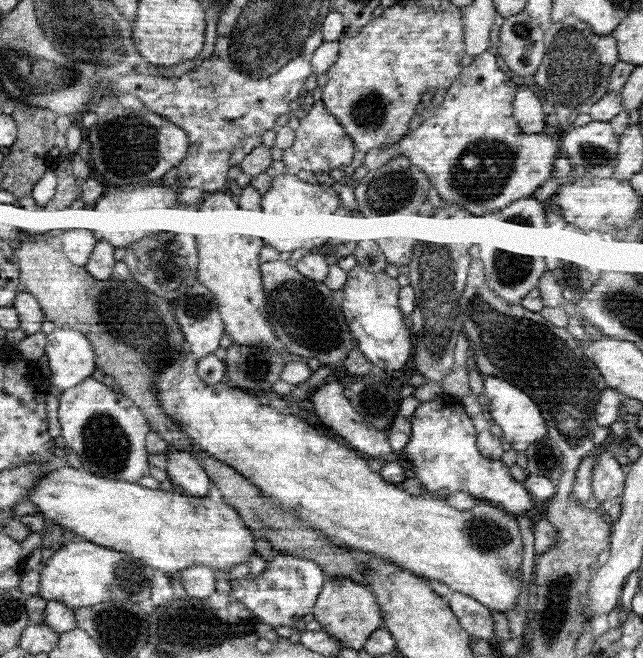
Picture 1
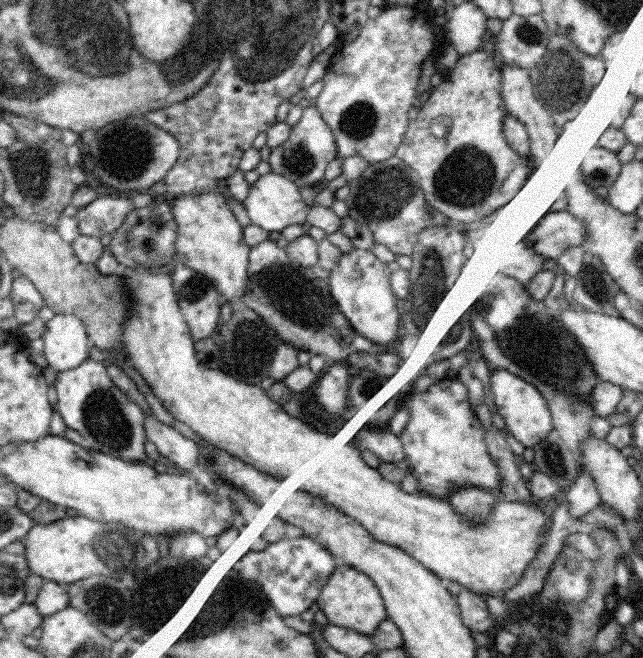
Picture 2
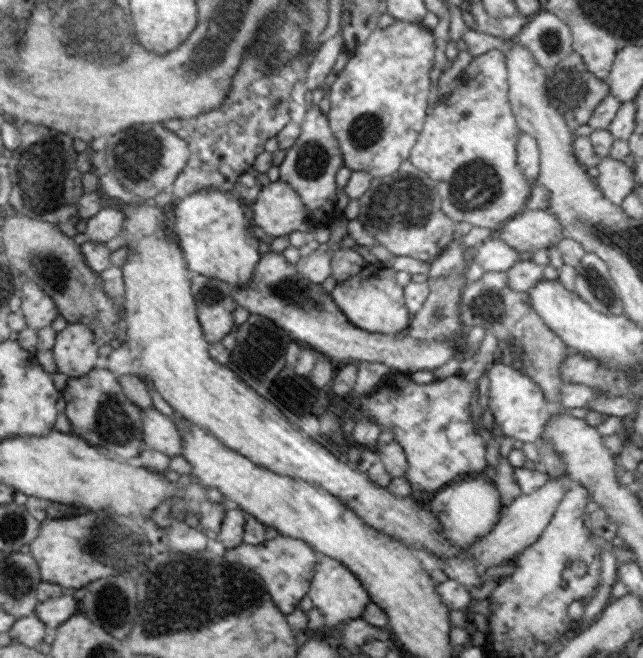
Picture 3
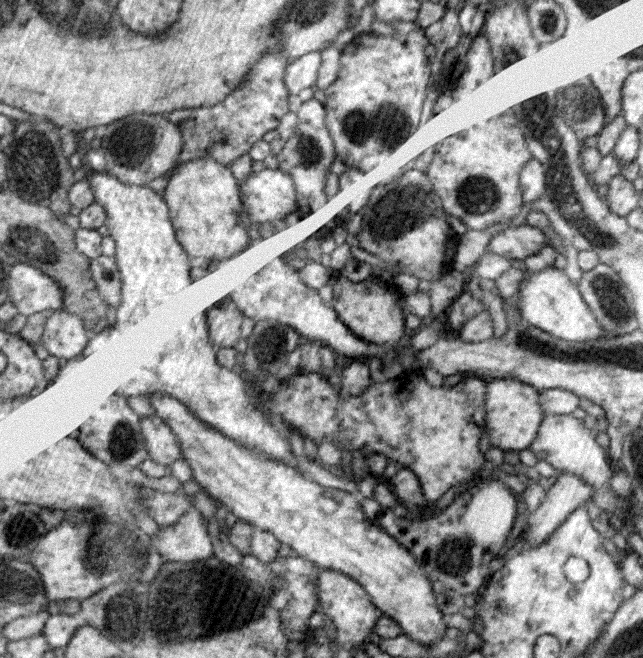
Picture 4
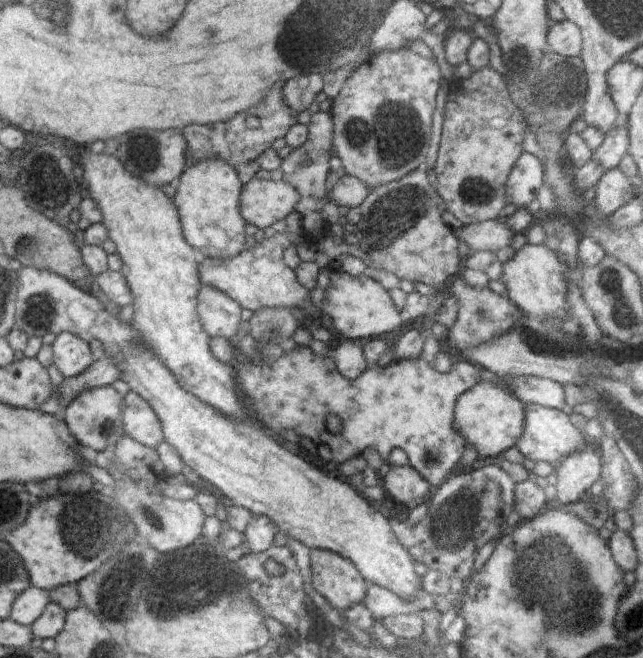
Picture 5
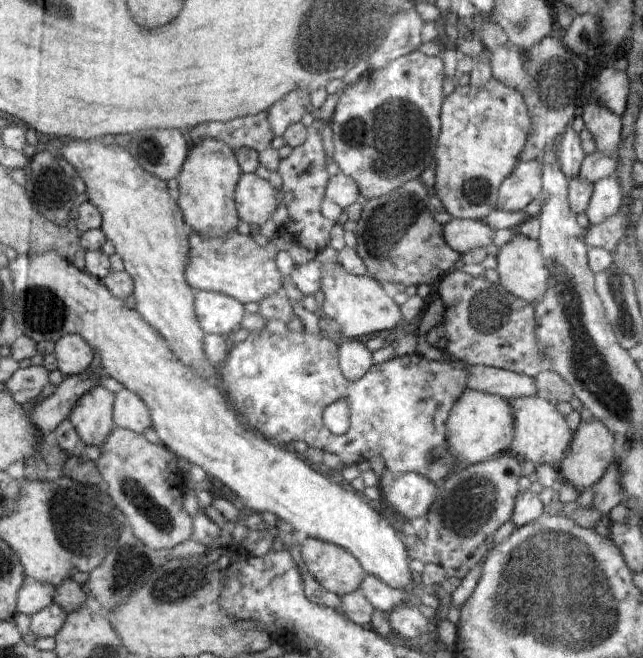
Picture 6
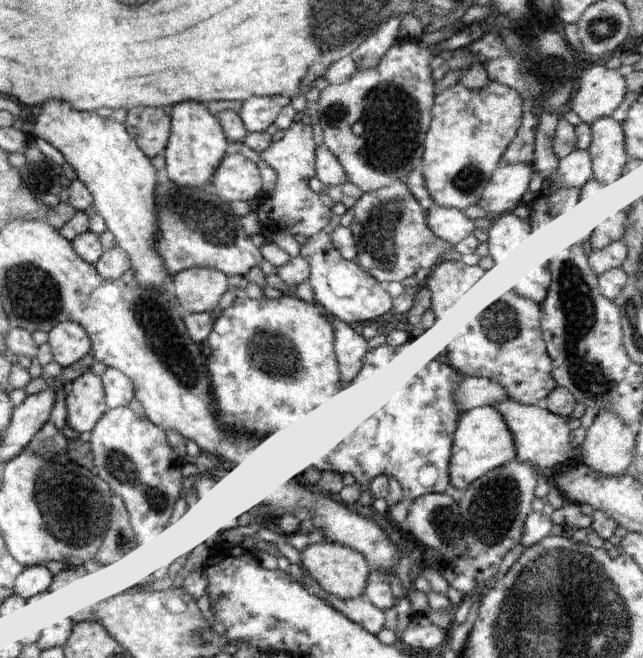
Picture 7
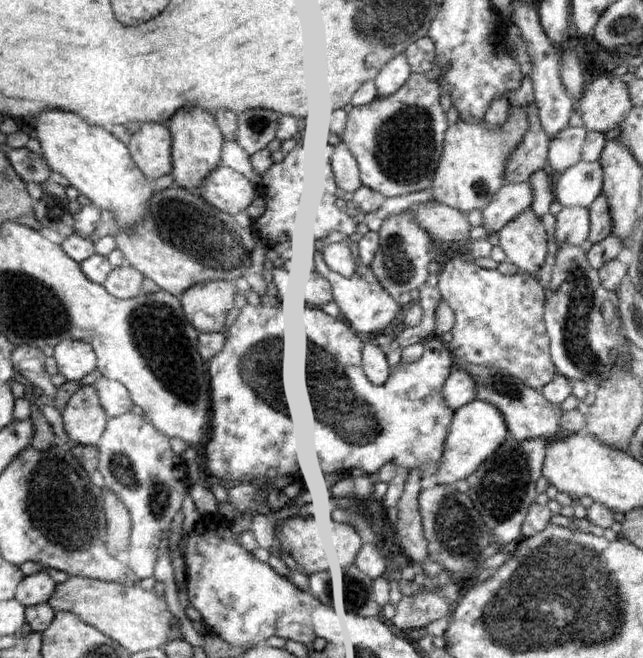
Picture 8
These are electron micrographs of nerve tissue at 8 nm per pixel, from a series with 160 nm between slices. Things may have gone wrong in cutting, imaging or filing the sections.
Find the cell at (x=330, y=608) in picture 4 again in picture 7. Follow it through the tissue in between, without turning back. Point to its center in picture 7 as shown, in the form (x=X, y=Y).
(x=343, y=574)

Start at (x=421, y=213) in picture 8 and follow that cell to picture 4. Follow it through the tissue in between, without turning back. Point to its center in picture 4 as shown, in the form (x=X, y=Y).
(x=518, y=243)

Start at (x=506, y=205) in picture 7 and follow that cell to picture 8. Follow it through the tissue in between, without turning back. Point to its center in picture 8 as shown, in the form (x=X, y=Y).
(x=510, y=200)

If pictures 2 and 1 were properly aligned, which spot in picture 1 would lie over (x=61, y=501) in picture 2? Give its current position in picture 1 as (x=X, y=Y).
(x=67, y=522)

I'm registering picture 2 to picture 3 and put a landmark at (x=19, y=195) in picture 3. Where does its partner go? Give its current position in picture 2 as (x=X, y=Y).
(x=12, y=190)

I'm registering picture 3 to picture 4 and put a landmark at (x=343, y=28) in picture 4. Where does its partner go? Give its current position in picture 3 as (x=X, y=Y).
(x=349, y=38)

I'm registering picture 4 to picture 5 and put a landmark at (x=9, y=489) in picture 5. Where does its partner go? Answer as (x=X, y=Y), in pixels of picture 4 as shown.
(x=20, y=506)

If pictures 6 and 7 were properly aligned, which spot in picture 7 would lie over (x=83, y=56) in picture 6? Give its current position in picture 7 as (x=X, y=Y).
(x=68, y=34)

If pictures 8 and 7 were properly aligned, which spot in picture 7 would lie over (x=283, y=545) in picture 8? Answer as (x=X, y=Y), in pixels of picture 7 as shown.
(x=298, y=558)

